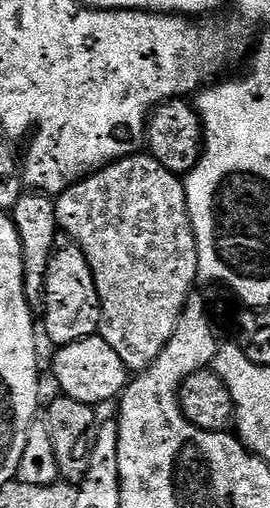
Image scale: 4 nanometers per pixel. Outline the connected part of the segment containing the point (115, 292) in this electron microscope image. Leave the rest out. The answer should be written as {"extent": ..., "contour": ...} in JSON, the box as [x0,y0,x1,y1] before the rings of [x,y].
{"extent":[55,153,199,373],"contour":[[[138,153],[128,155],[126,159],[119,159],[116,163],[108,163],[106,167],[94,171],[92,175],[77,180],[66,191],[62,191],[60,195],[56,196],[55,202],[57,204],[58,228],[68,235],[73,242],[77,243],[79,249],[83,249],[83,257],[87,257],[87,265],[91,265],[91,273],[95,277],[95,289],[101,302],[101,322],[103,324],[99,331],[101,338],[107,341],[107,345],[111,345],[111,349],[115,349],[121,354],[123,365],[128,367],[130,372],[140,373],[144,371],[155,361],[155,357],[159,357],[159,353],[163,351],[167,341],[171,341],[171,333],[175,333],[179,313],[183,311],[183,305],[187,301],[187,297],[194,294],[193,282],[198,282],[199,279],[195,233],[193,232],[191,217],[185,200],[184,182],[173,172],[163,169],[163,165],[159,165],[159,161],[155,161],[152,155]]]}

